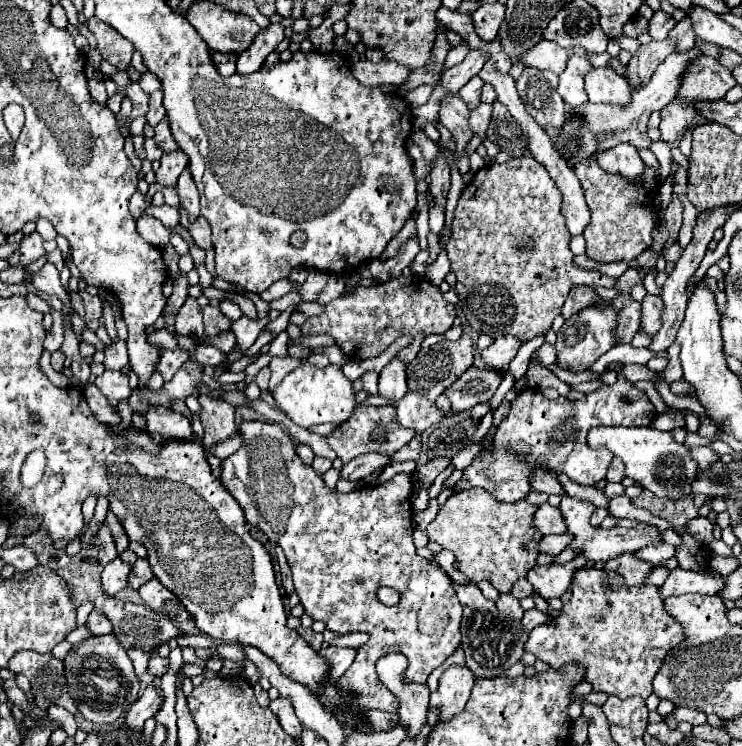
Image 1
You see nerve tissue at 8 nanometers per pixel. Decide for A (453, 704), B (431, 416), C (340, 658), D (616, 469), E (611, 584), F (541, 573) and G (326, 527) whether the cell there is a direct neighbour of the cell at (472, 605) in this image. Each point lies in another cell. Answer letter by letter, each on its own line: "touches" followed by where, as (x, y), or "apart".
A: touches (471, 670)
B: apart
C: apart
D: apart
E: touches (525, 642)
F: apart
G: touches (461, 611)

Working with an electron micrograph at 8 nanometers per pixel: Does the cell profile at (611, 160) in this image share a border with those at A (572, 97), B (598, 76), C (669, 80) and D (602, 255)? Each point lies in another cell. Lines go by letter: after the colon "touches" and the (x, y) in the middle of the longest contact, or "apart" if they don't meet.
A: apart
B: apart
C: touches (619, 144)
D: touches (618, 173)

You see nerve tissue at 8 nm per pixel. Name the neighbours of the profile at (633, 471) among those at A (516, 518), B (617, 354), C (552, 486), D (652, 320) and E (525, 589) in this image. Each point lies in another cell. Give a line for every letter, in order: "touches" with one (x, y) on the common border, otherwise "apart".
A: apart
B: apart
C: apart
D: apart
E: apart

